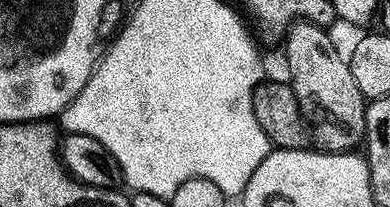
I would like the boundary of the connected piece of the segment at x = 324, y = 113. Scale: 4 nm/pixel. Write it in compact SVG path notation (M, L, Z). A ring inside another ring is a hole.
M299 22L289 31L286 42L286 66L290 69L288 81L293 86L300 100L300 108L309 116L308 121L313 127L312 138L323 151L342 152L347 149L346 138L365 139L366 136L366 107L368 99L356 88L356 79L352 77L352 68L347 55L334 47L323 27L311 22Z

